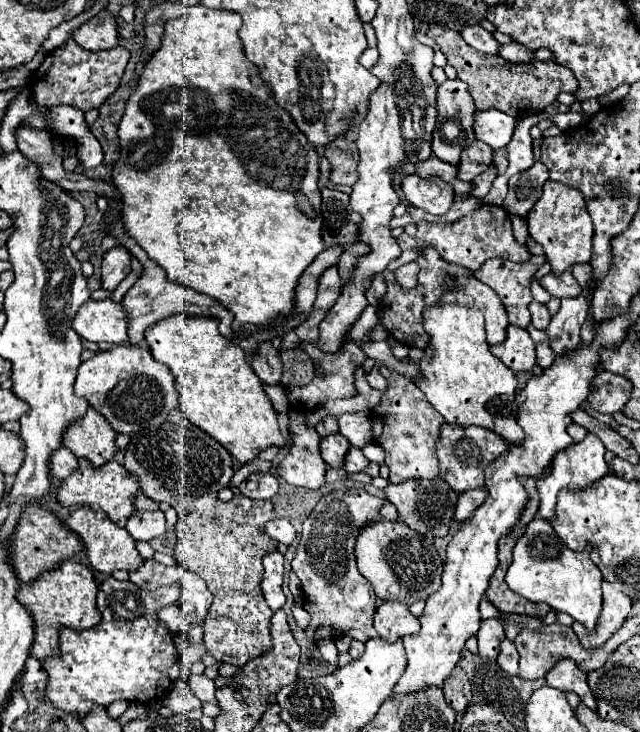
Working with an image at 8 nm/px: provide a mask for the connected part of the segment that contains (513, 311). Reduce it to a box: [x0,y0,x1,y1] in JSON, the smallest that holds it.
[474,255,546,327]

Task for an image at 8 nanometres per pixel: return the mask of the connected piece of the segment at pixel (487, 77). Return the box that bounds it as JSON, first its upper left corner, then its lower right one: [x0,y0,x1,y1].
[428,27,578,117]

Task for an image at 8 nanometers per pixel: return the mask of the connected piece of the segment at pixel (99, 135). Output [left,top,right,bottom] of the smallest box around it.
[90,87,134,165]

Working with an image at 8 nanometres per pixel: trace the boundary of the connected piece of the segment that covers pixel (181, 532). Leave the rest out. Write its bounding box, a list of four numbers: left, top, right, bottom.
[124,421,278,667]

